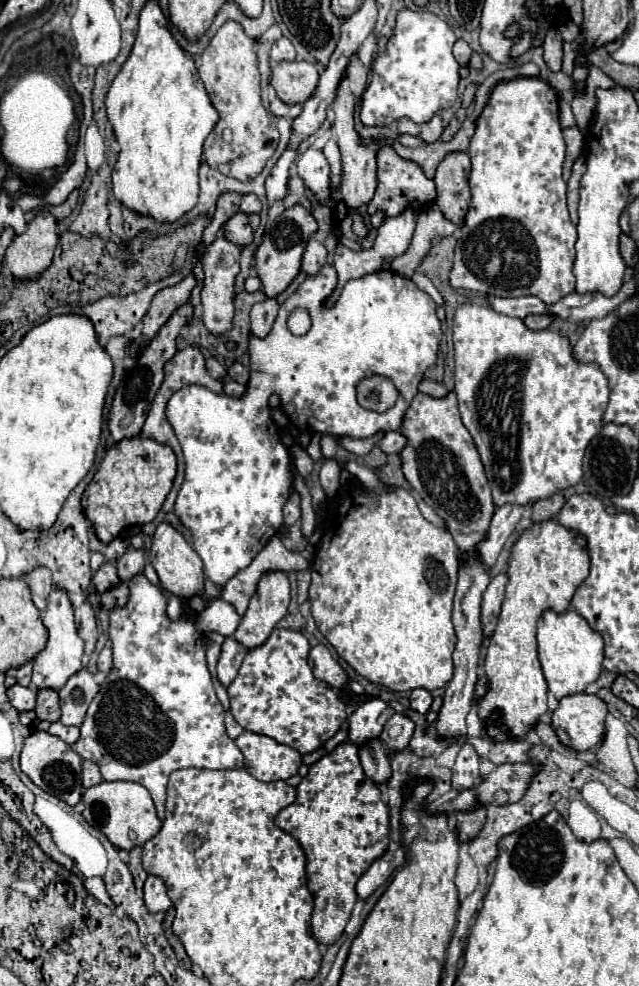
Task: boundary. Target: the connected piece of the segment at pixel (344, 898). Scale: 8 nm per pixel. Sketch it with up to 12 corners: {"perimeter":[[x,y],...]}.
{"perimeter":[[358,746],[310,766],[276,816],[306,854],[312,934],[334,944],[388,850]]}

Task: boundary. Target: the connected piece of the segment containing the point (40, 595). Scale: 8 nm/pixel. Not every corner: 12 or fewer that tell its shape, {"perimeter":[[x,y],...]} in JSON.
{"perimeter":[[48,568],[24,576],[34,606],[42,612],[54,588]]}

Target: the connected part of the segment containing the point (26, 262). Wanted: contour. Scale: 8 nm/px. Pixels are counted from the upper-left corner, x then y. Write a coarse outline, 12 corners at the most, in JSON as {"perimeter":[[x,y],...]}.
{"perimeter":[[36,214],[4,260],[16,278],[34,280],[50,266],[56,218]]}

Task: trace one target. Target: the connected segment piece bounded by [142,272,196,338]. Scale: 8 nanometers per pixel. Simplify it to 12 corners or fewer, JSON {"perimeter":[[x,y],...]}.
{"perimeter":[[194,272],[160,290],[144,316],[144,334],[154,338],[188,302]]}

